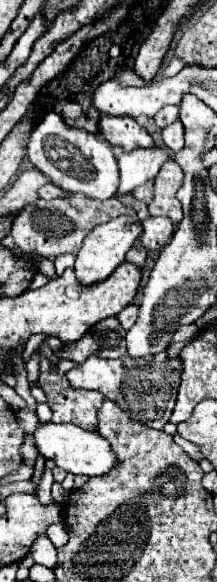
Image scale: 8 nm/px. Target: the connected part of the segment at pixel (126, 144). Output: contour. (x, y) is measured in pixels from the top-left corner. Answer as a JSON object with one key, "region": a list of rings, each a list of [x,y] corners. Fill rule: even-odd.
{"region":[[[101,117],[99,131],[111,145],[119,145],[123,151],[155,147],[147,129],[131,117]]]}

